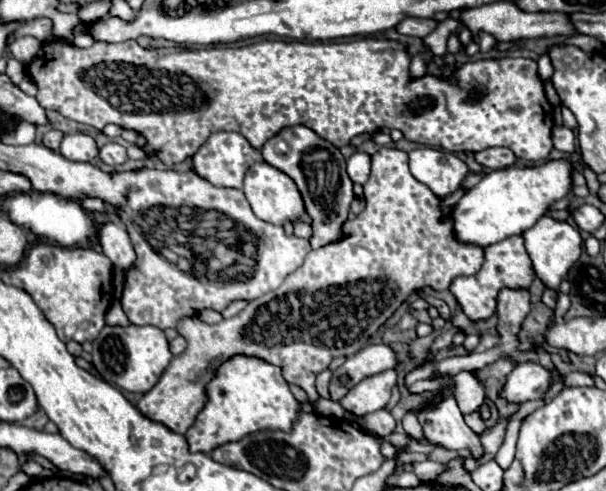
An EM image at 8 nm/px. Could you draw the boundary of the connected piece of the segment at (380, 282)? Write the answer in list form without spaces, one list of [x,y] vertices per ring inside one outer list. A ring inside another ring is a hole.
[[[379,148],[379,150],[371,156],[371,176],[369,176],[369,180],[363,184],[363,188],[365,188],[367,206],[365,206],[365,210],[363,210],[361,214],[357,214],[353,220],[347,220],[347,222],[343,224],[343,232],[347,232],[347,236],[343,236],[343,240],[337,240],[335,244],[325,244],[323,248],[311,250],[311,252],[307,254],[307,260],[305,260],[293,274],[289,274],[289,276],[285,278],[285,282],[283,282],[277,290],[267,292],[265,296],[261,296],[261,298],[257,298],[257,300],[253,300],[253,302],[249,302],[247,308],[241,310],[237,316],[227,318],[227,320],[223,320],[223,322],[219,322],[219,324],[209,326],[209,324],[201,322],[197,316],[183,318],[183,320],[177,324],[177,332],[187,340],[189,346],[185,348],[183,354],[179,354],[179,356],[175,356],[175,358],[171,360],[171,364],[169,364],[167,370],[163,372],[161,380],[159,380],[149,392],[145,392],[145,394],[141,396],[141,400],[137,402],[139,410],[141,410],[149,420],[159,420],[159,422],[163,422],[167,428],[171,428],[173,432],[185,434],[187,428],[193,424],[195,416],[199,414],[199,410],[201,410],[203,404],[205,404],[205,384],[211,380],[213,370],[215,370],[223,360],[227,360],[227,358],[233,356],[233,354],[259,356],[259,358],[263,358],[263,360],[267,360],[267,362],[271,362],[271,364],[275,364],[275,366],[281,366],[285,380],[287,380],[289,384],[301,386],[301,388],[307,392],[309,402],[311,402],[311,404],[317,404],[321,396],[317,394],[317,388],[315,388],[315,376],[317,376],[319,372],[327,370],[329,364],[331,364],[331,360],[335,360],[337,356],[347,356],[347,358],[349,358],[349,356],[353,356],[355,352],[359,352],[361,348],[365,348],[365,346],[369,344],[371,336],[393,316],[393,312],[395,312],[409,296],[417,294],[417,290],[423,290],[425,286],[429,286],[429,288],[433,288],[433,290],[437,290],[437,292],[447,290],[449,284],[453,282],[453,278],[475,274],[475,272],[483,266],[483,260],[485,260],[485,258],[483,258],[483,248],[477,246],[477,244],[463,244],[463,242],[459,242],[459,240],[455,238],[453,212],[443,214],[443,210],[441,210],[441,198],[437,198],[425,184],[419,184],[419,180],[415,180],[415,178],[411,176],[411,170],[409,170],[409,164],[407,164],[407,152],[397,150],[397,148]]]

